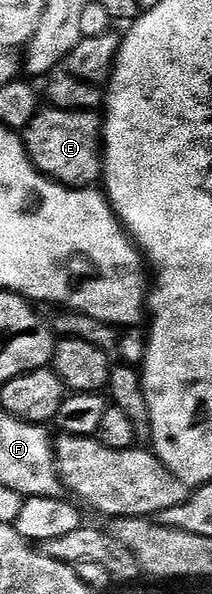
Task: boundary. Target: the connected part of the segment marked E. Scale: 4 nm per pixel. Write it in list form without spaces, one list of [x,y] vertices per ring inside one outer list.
[[[54,106],[40,107],[21,132],[27,157],[40,174],[62,184],[64,188],[95,188],[103,178],[103,122],[104,117],[95,110],[78,112]]]

